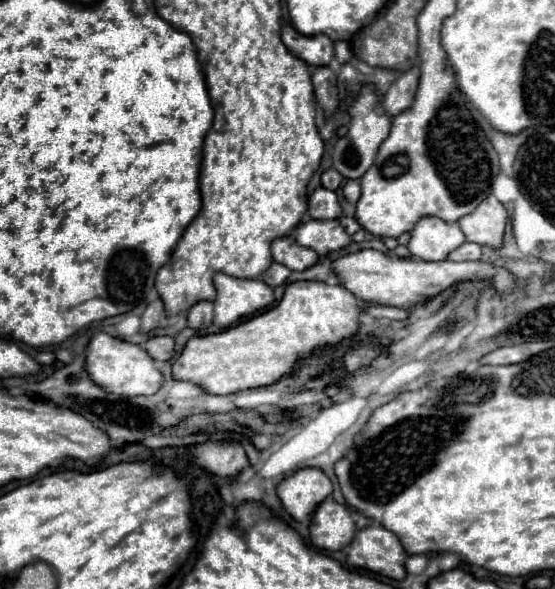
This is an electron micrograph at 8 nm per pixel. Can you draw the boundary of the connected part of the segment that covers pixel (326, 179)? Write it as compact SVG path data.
M329 167L327 171L323 171L323 175L321 175L321 183L327 187L327 189L339 189L341 187L341 183L343 183L343 177L341 177L341 173L337 173L337 169L333 169L333 167Z

